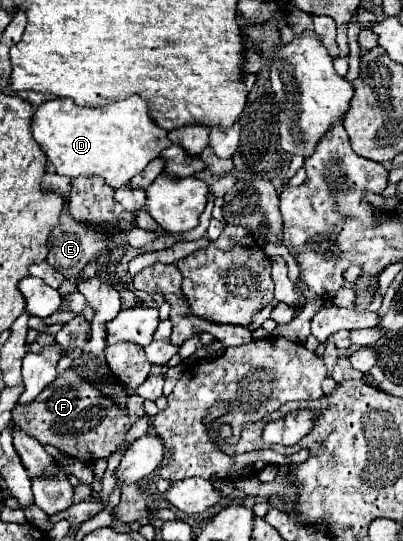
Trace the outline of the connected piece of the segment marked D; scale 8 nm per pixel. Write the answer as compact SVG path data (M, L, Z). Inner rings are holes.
M132 95L100 107L80 107L72 99L52 99L32 113L32 135L58 175L98 175L110 187L126 185L172 142L148 115L148 103Z

